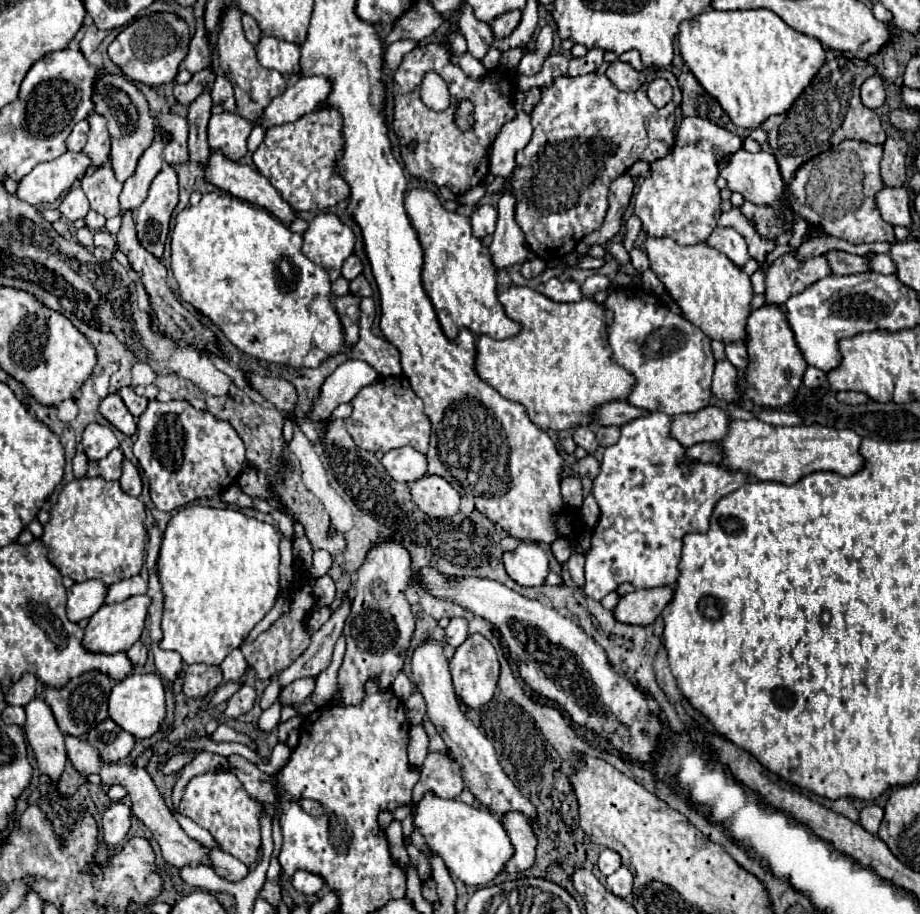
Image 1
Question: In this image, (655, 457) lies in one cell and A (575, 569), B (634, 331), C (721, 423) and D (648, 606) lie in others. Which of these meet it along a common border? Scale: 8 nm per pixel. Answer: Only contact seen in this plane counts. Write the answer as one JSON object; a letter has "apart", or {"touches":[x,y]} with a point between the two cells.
{"A":{"touches":[583,570]},"B":{"touches":[661,411]},"C":{"touches":[675,437]},"D":{"touches":[655,587]}}

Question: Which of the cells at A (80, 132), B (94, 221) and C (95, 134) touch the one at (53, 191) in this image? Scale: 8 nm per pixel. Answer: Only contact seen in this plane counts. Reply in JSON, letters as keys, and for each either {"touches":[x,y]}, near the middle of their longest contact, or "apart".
{"A":{"touches":[75,151]},"B":"apart","C":{"touches":[87,156]}}

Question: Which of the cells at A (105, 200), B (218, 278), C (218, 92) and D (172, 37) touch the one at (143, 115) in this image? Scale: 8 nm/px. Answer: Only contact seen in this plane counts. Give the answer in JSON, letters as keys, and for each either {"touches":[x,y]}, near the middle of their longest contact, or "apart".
{"A":{"touches":[114,174]},"B":"apart","C":"apart","D":{"touches":[129,78]}}

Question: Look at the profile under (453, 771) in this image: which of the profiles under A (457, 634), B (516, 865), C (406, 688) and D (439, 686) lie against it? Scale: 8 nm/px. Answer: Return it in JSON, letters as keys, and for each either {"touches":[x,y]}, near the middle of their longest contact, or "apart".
{"A":"apart","B":"apart","C":"apart","D":{"touches":[459,766]}}

